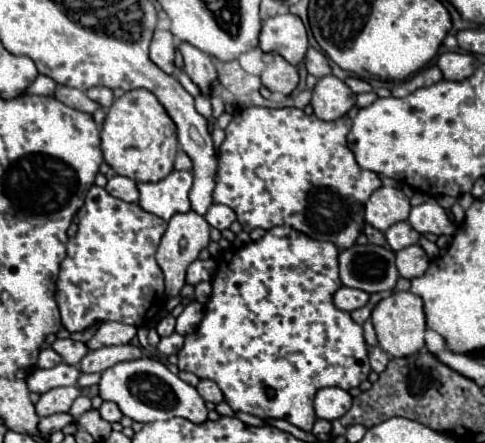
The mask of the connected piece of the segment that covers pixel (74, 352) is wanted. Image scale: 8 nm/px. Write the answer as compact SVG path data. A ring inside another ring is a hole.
M56 339L52 343L52 349L70 365L76 365L88 353L84 343L76 343L72 339Z

